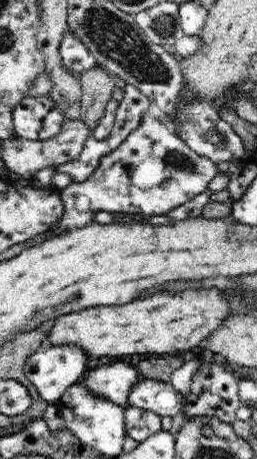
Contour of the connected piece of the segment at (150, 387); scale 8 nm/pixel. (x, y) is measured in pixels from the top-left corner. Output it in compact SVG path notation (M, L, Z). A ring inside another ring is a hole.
M142 376L130 389L127 397L127 405L130 407L139 407L169 418L183 411L184 394L176 391L171 383Z

